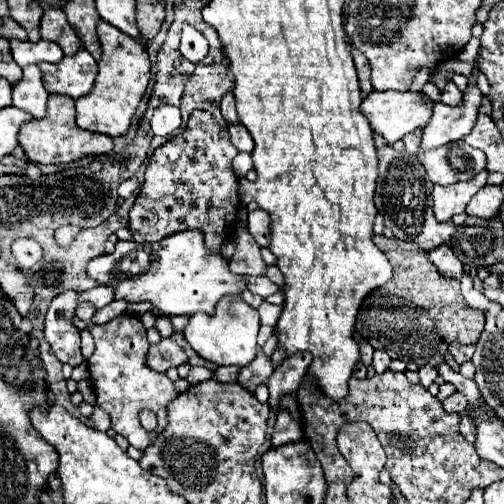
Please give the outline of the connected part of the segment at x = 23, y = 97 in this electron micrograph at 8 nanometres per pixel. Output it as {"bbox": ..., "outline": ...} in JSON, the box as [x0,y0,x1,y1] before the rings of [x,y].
{"bbox":[12,64,48,118],"outline":[[[36,64],[24,68],[22,80],[12,88],[12,106],[30,112],[34,118],[46,116],[48,92],[42,84],[42,72]]]}

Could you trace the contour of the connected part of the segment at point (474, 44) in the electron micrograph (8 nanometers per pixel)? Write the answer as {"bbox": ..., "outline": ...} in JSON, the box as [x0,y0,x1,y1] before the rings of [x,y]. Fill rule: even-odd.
{"bbox":[458,37,480,62],"outline":[[[472,37],[468,44],[462,48],[462,52],[458,54],[458,59],[463,62],[470,62],[470,60],[475,60],[477,58],[480,49],[479,39]]]}

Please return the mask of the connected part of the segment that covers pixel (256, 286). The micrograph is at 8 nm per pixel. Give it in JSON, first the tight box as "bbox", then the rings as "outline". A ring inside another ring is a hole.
{"bbox":[246,276,280,298],"outline":[[[248,276],[246,280],[248,280],[248,290],[250,290],[252,294],[260,294],[262,298],[266,298],[266,296],[270,296],[270,294],[274,294],[274,292],[280,290],[280,288],[278,288],[272,280],[268,280],[266,276]]]}

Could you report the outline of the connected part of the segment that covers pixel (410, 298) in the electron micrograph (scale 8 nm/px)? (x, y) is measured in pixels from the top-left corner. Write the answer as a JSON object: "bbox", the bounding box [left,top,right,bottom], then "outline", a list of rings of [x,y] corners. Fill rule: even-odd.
{"bbox":[356,234,484,366],"outline":[[[376,234],[372,240],[390,260],[394,274],[390,282],[372,290],[362,300],[356,330],[364,340],[368,340],[372,348],[382,348],[390,358],[404,362],[414,360],[418,366],[438,366],[452,342],[476,344],[484,328],[484,312],[466,306],[460,282],[444,278],[428,260],[428,254],[410,242]]]}

